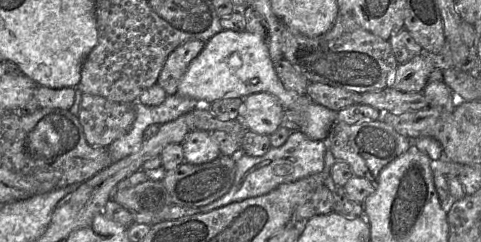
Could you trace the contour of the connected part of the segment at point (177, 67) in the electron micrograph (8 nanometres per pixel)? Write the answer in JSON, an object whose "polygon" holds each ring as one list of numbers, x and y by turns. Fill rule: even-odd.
{"polygon":[[188,40,168,56,157,80,157,84,165,90,167,95,177,93,182,77,192,60,204,49,205,43,201,40]]}

